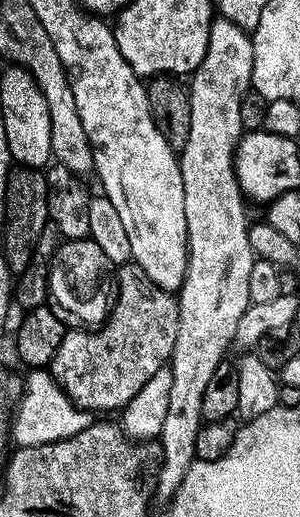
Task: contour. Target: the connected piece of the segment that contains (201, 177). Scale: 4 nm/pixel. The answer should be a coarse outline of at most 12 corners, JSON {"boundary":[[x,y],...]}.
{"boundary":[[209,25],[179,151],[187,266],[155,495],[193,464],[203,389],[251,305],[233,161],[252,34]]}

